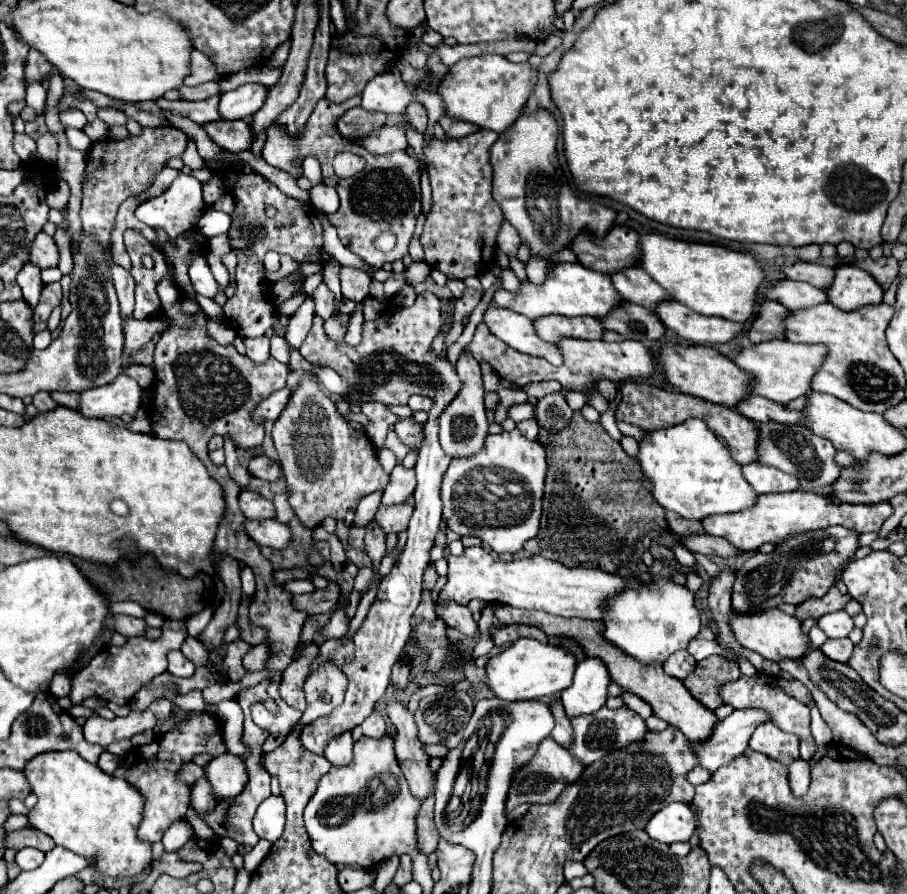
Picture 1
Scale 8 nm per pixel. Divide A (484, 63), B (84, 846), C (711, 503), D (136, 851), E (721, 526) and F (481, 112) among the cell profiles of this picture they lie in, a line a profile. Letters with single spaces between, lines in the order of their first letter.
A F
B D
C
E

